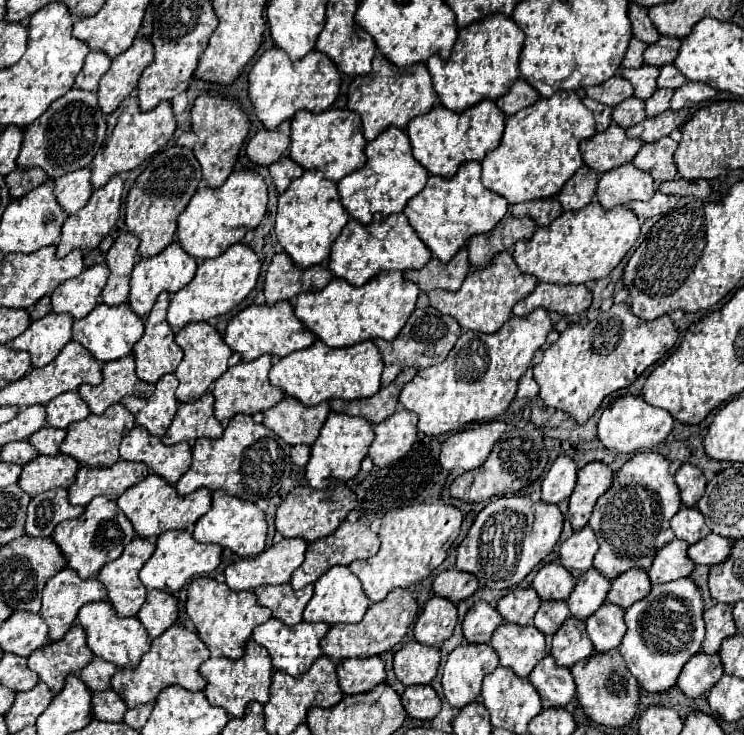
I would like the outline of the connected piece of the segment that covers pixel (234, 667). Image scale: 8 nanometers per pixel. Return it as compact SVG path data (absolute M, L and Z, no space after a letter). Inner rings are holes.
M247 641L245 653L243 653L241 659L209 657L199 667L199 673L207 681L205 695L207 695L209 703L223 707L229 713L229 717L243 717L249 701L259 701L263 705L269 701L269 685L271 685L273 665L271 665L271 657L265 651L265 647L257 645L255 641Z

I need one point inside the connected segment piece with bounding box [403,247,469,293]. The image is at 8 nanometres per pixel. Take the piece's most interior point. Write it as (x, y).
(448, 276)

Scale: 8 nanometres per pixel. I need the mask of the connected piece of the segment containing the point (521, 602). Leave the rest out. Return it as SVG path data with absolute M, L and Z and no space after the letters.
M515 587L497 603L497 611L509 623L529 625L539 605L541 605L541 599L533 587L527 587L527 589Z

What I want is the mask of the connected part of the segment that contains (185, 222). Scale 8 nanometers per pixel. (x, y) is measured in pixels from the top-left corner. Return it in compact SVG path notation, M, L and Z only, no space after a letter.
M255 169L233 171L229 179L213 189L201 185L191 197L185 211L179 215L177 241L181 247L195 259L213 259L223 253L233 243L239 243L245 237L247 229L259 225L267 209L267 183Z

